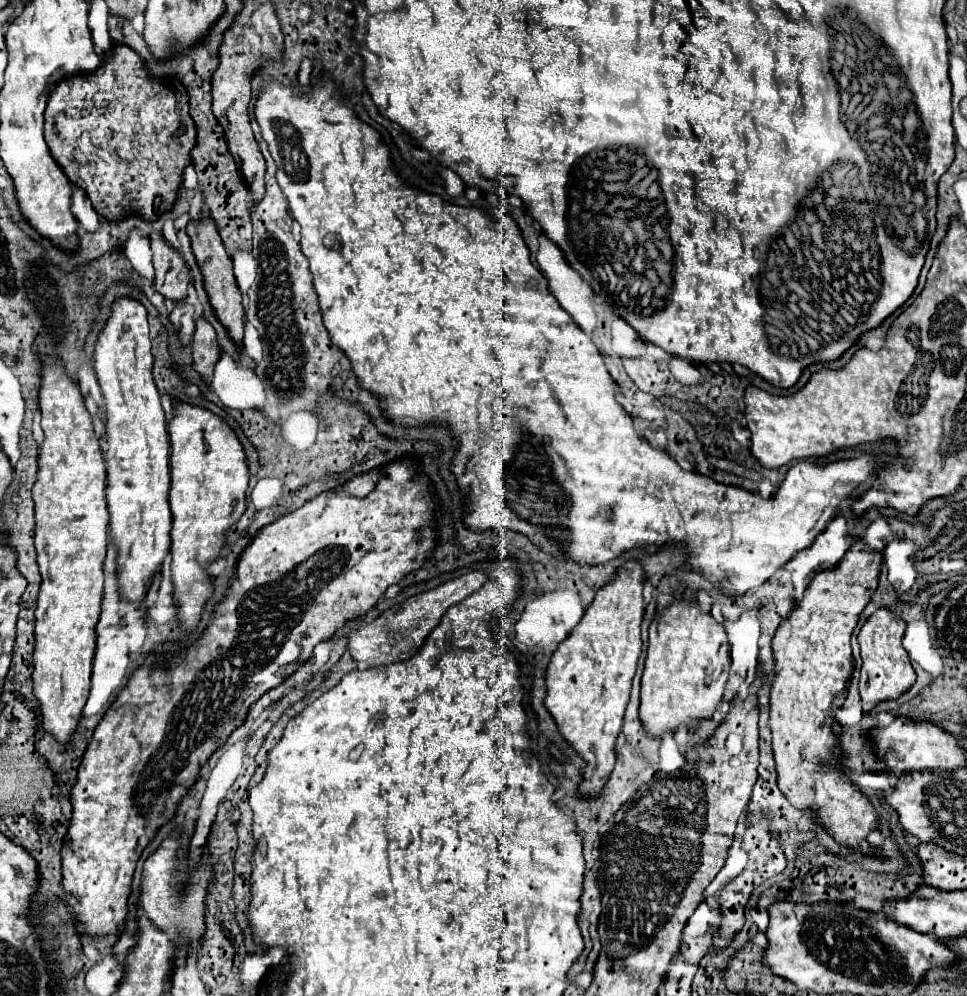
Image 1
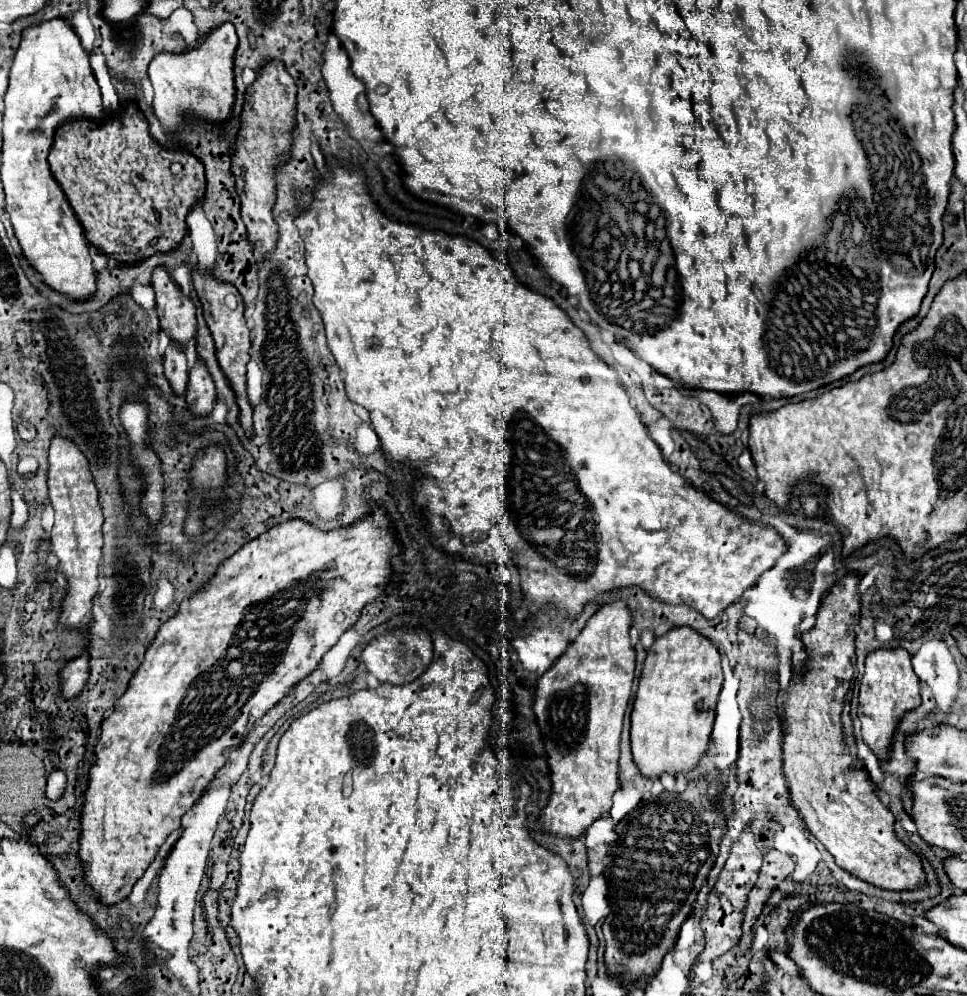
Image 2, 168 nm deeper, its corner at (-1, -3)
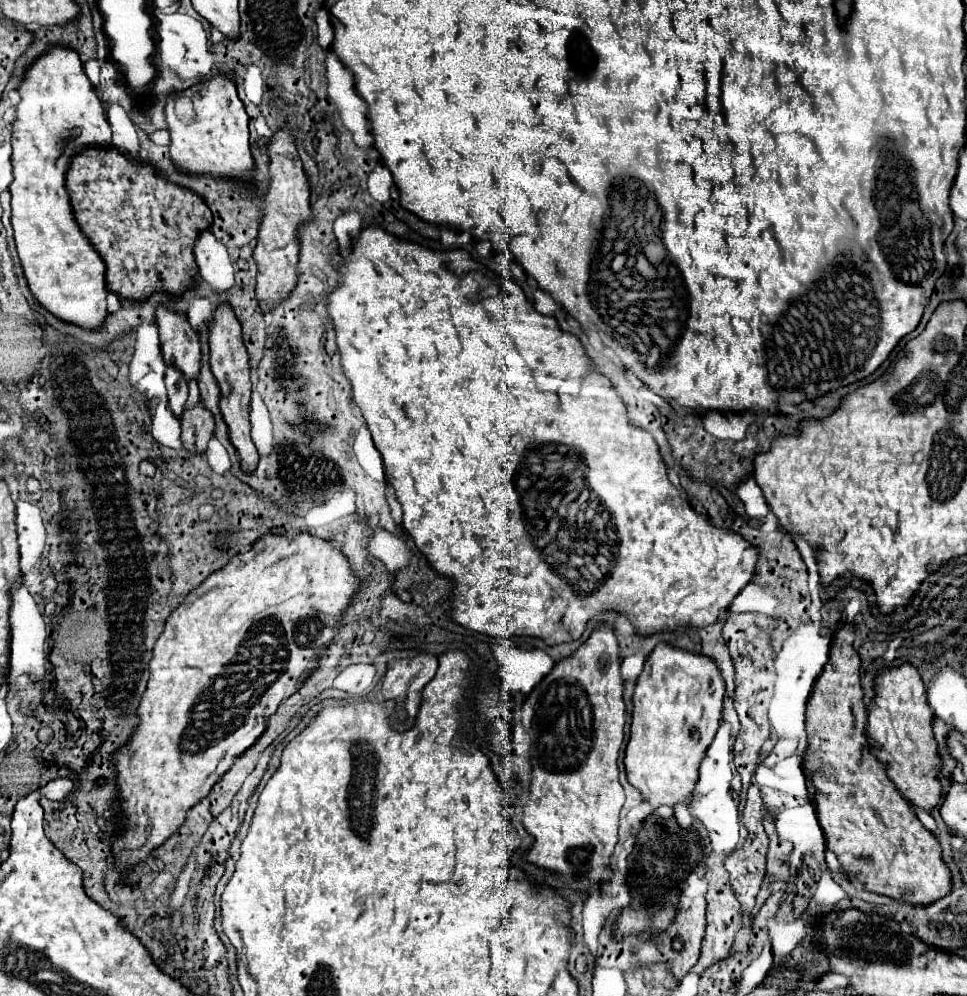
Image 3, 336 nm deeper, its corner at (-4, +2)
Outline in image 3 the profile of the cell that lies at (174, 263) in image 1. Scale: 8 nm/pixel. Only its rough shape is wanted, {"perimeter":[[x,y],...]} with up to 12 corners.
{"perimeter":[[159,307],[165,365],[187,381],[201,369],[199,335],[183,315]]}

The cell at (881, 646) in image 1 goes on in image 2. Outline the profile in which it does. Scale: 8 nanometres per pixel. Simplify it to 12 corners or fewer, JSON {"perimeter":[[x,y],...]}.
{"perimeter":[[904,648],[866,656],[858,718],[886,758],[902,714],[920,706]]}

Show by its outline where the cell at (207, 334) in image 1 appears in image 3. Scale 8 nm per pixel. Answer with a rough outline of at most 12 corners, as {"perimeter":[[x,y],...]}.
{"perimeter":[[201,403],[183,413],[183,447],[205,453],[215,423]]}

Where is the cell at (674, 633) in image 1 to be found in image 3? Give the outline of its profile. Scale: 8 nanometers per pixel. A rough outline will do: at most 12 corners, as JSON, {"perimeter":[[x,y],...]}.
{"perimeter":[[659,643],[633,693],[627,781],[689,803],[719,729],[709,657]]}

